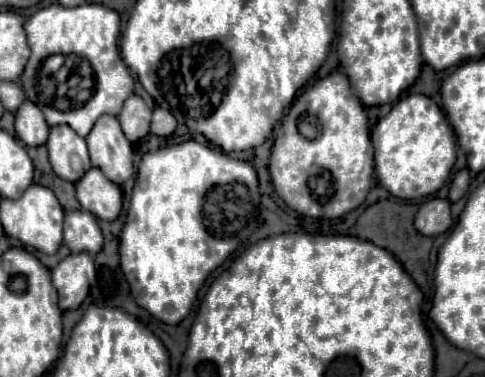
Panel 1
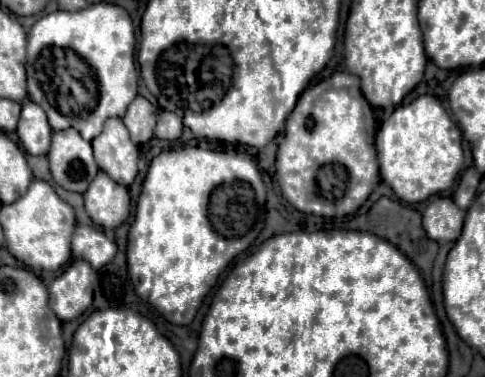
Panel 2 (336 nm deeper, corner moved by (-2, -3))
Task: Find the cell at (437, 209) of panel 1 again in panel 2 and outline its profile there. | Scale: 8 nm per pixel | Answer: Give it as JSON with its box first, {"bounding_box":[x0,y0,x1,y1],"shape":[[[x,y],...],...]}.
{"bounding_box":[423,197,465,241],"shape":[[[451,197],[433,199],[423,213],[423,229],[435,241],[455,241],[463,229],[465,211]]]}

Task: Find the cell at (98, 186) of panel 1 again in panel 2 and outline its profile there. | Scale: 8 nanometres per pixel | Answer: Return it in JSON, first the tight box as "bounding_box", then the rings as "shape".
{"bounding_box":[85,171,129,229],"shape":[[[99,171],[85,191],[85,209],[103,229],[117,229],[129,217],[129,191],[117,185],[107,173]]]}

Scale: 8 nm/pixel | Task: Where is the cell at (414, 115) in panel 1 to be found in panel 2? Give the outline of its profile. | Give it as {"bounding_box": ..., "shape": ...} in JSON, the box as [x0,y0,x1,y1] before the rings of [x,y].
{"bounding_box":[375,95,463,203],"shape":[[[421,95],[415,101],[397,107],[393,115],[381,122],[375,147],[381,179],[407,203],[419,203],[449,189],[463,167],[461,131],[433,95]]]}

